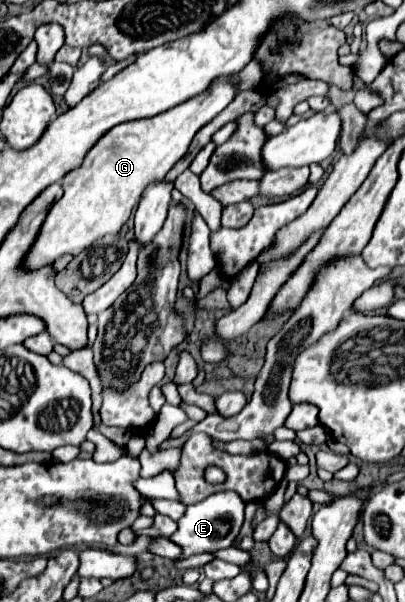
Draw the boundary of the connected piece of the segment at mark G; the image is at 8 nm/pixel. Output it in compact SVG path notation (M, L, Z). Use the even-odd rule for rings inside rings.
M219 76L217 80L213 80L213 84L201 92L195 98L185 100L183 104L171 108L169 112L161 112L153 118L143 118L143 120L133 120L133 122L123 122L115 128L111 128L85 156L83 166L69 172L61 184L63 184L63 198L51 206L41 232L33 244L33 248L29 250L29 254L25 256L25 266L27 268L41 268L45 264L53 264L59 256L63 254L73 254L77 256L79 252L83 252L89 244L93 244L95 240L107 236L107 234L117 234L121 230L121 226L129 220L133 206L139 204L141 192L155 180L163 180L165 174L173 168L173 164L183 158L183 154L187 152L193 136L205 126L209 124L223 108L229 106L229 102L233 102L233 98L237 96L239 90L239 78L237 76Z

